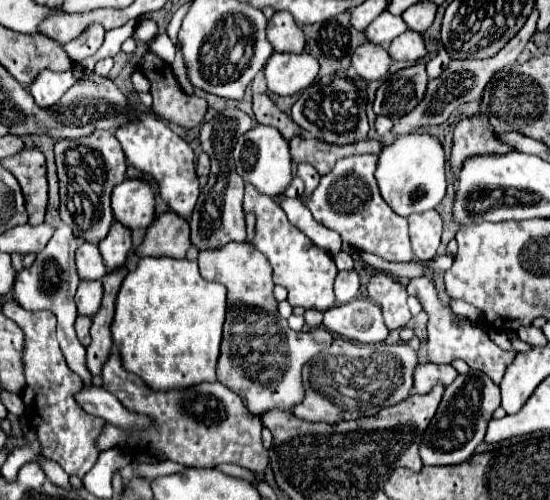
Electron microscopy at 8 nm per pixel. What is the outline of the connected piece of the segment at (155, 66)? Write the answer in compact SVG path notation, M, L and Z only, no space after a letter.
M148 51L148 55L144 57L144 63L140 63L140 71L152 83L152 89L150 89L154 97L152 111L158 117L186 129L202 123L208 109L206 99L196 95L186 95L168 63L164 63L160 57Z

